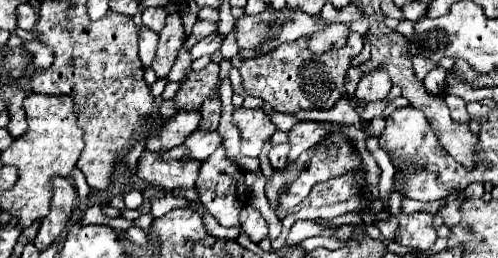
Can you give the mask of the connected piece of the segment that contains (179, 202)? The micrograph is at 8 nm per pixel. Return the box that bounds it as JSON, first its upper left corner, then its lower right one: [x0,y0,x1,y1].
[150,194,190,218]

